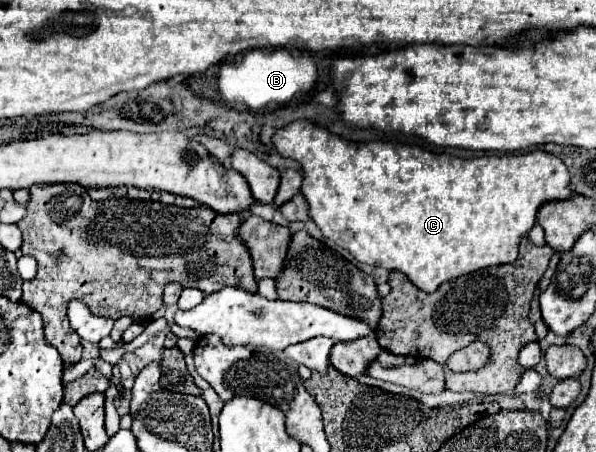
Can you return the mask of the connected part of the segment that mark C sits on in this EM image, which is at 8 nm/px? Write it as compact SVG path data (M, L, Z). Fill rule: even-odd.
M299 119L293 121L285 127L281 127L275 135L273 135L273 145L277 149L277 153L281 157L289 157L301 163L303 169L303 187L301 193L309 205L309 215L315 221L315 225L321 229L321 233L335 241L337 245L341 245L343 249L347 249L359 263L365 265L377 265L383 267L387 271L401 271L409 277L409 281L413 281L415 287L419 287L425 293L433 293L441 283L449 281L449 279L457 279L461 275L479 271L483 267L491 267L491 265L503 265L503 263L513 263L517 259L517 245L519 239L523 235L527 235L531 231L531 227L535 225L535 215L537 209L547 203L547 201L555 201L555 199L567 199L573 195L571 183L569 183L569 171L563 165L563 161L547 151L531 151L531 153L523 153L523 155L483 155L483 157L453 157L449 153L433 153L427 151L419 145L409 145L409 143L397 143L397 141L383 141L383 139L373 139L373 141L347 141L341 139L333 133L329 133L325 127L315 125L307 119Z

